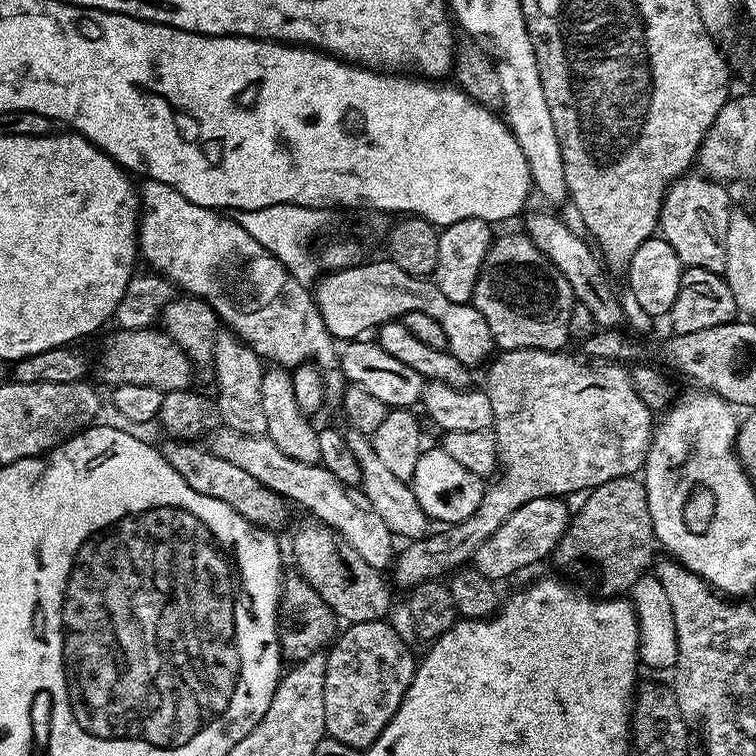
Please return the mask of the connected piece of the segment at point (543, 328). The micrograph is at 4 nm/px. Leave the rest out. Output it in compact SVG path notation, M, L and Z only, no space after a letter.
M512 232L509 236L497 235L493 239L490 250L480 267L476 285L472 290L470 301L486 318L486 326L490 326L493 345L497 349L509 348L537 348L547 352L559 352L568 340L568 331L572 328L572 308L574 297L570 282L562 278L562 274L548 261L546 254L534 246L534 242L527 236Z

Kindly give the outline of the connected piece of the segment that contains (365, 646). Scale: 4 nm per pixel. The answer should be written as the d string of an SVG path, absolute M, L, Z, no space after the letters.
M384 620L374 622L358 622L348 624L347 627L335 637L332 649L327 649L326 655L326 686L322 694L322 703L326 706L325 733L331 739L338 742L346 742L346 746L354 746L361 750L367 750L386 730L390 718L398 710L402 698L412 681L412 675L416 672L417 657L412 657L413 649L402 642L398 634Z

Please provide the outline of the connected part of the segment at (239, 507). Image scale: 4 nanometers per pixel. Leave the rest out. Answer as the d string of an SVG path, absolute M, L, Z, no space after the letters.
M175 438L165 441L165 444L159 445L160 452L166 462L170 462L170 466L174 466L178 474L182 474L182 482L186 482L190 490L198 490L198 494L206 494L206 498L218 498L218 502L226 502L230 510L242 514L242 518L246 518L261 530L277 530L276 528L287 522L289 505L284 497L262 486L262 482L258 482L258 478L252 477L251 474L246 474L246 470L218 458L199 443L181 442Z

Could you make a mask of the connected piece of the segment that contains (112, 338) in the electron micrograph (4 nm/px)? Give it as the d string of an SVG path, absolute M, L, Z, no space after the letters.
M159 327L112 330L100 348L100 376L108 386L154 386L160 392L182 392L189 387L194 365Z

